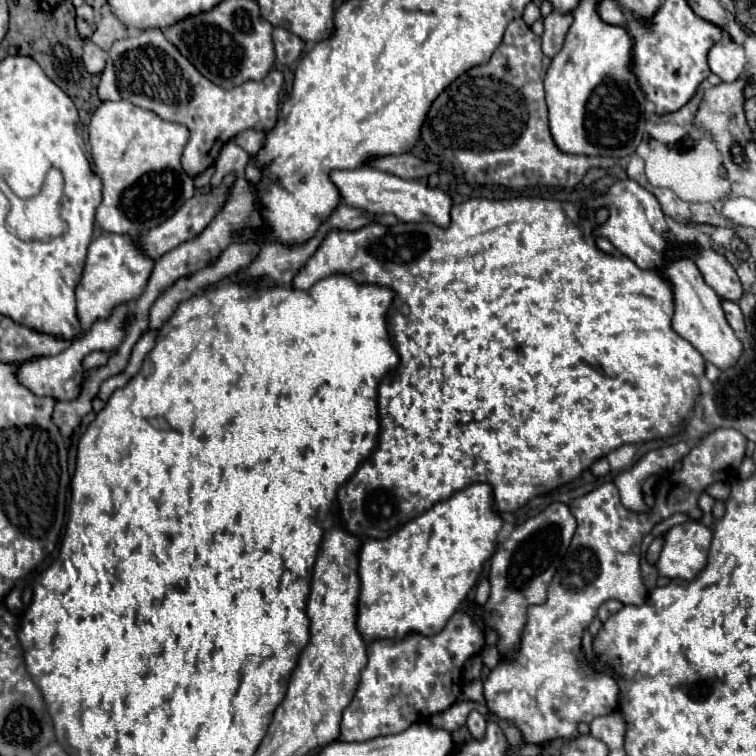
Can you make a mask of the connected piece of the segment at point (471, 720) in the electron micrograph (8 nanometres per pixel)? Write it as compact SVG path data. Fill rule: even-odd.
M470 713L466 725L468 725L472 735L484 735L484 731L486 731L486 717L482 713Z

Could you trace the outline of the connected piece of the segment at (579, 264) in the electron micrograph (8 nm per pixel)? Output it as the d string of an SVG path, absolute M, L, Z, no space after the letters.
M468 199L452 207L452 223L448 229L440 229L432 223L396 223L392 227L368 223L356 231L334 229L324 235L316 253L294 275L292 287L308 291L316 281L340 273L348 273L356 283L392 289L394 301L388 311L388 329L392 345L400 355L400 365L390 371L378 387L380 441L374 453L338 491L342 527L352 535L366 535L372 539L388 537L406 521L414 519L414 515L422 515L434 503L444 501L454 491L478 481L492 487L494 509L498 513L512 513L526 505L532 497L574 481L582 471L590 469L594 461L606 457L624 443L640 443L674 435L682 429L684 419L692 411L694 397L700 393L698 377L704 373L704 359L686 339L674 333L670 325L674 313L670 283L656 271L636 267L636 263L628 257L602 253L594 243L592 223L580 217L580 207L574 203L546 199Z

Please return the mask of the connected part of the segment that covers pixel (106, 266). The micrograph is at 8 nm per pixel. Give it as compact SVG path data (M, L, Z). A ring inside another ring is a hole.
M102 235L94 239L88 247L86 263L82 277L76 285L76 315L80 321L80 337L90 331L92 323L96 319L108 319L112 315L112 307L118 307L120 303L132 303L136 301L150 277L150 271L154 267L154 261L140 253L140 249L134 245L134 237L130 235Z

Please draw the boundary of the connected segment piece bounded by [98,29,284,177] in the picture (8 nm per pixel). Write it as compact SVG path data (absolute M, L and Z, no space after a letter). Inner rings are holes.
M146 29L140 35L120 39L110 47L106 69L100 75L98 97L100 101L130 101L136 107L156 113L164 121L180 123L188 127L190 141L182 153L182 169L186 171L186 175L196 177L216 161L222 145L230 141L234 135L238 135L240 131L246 131L246 129L270 131L274 127L278 117L278 93L282 83L284 83L282 73L278 69L272 69L270 75L262 81L248 81L240 87L224 91L212 81L208 81L204 75L200 75L198 69L188 59L184 59L184 55L180 55L180 51L176 51L176 47L168 43L168 39L164 39L164 33L160 29Z

